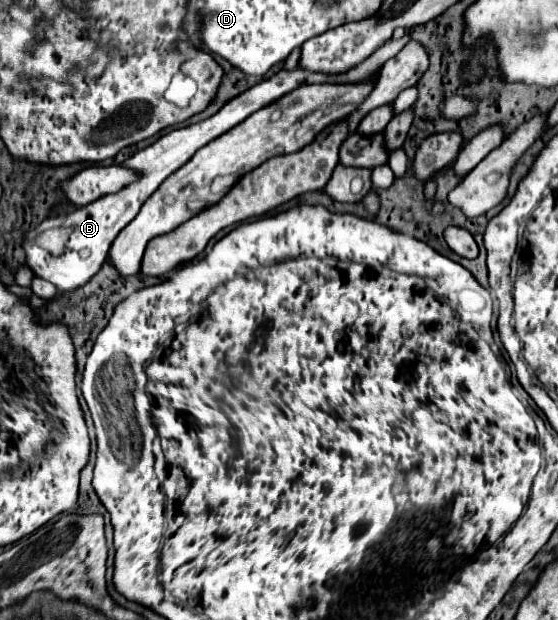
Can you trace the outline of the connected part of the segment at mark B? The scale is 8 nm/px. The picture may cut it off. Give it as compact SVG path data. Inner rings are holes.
M405 35L403 39L399 41L387 41L387 45L383 45L381 49L377 49L371 57L367 57L367 61L359 63L355 69L349 69L347 73L341 73L339 77L329 77L325 73L311 73L311 71L303 71L303 69L293 69L293 71L279 71L275 73L273 77L257 83L255 87L247 89L245 93L233 97L231 101L227 101L213 117L201 121L201 123L195 123L195 125L189 125L189 127L181 127L181 129L175 129L163 137L159 137L153 145L137 151L133 157L129 157L123 167L135 171L137 179L129 185L125 185L119 193L111 193L111 195L103 195L99 197L97 201L93 201L91 205L83 205L83 207L77 207L75 211L71 213L65 213L65 215L51 215L47 217L43 223L39 223L37 227L33 227L31 231L25 233L25 241L23 241L23 249L25 249L25 261L27 265L31 267L31 271L53 283L57 287L57 293L69 293L69 291L75 291L79 287L83 287L99 269L101 265L105 263L107 259L107 249L111 247L111 241L115 241L115 237L119 235L119 231L139 213L141 205L149 199L151 193L157 191L157 187L173 173L177 171L179 167L183 167L193 155L197 149L201 149L203 145L207 145L209 141L217 139L219 135L223 135L225 131L229 131L231 127L235 127L237 123L241 123L243 119L247 119L251 113L267 107L269 103L277 101L279 97L291 93L293 89L301 87L301 85L309 85L309 83L363 83L365 79L369 79L373 75L373 71L377 71L381 67L383 61L395 57L405 45L407 45L409 37ZM49 229L61 229L67 233L67 239L63 243L63 249L59 255L51 255L47 249L43 249L41 245L37 245L35 241L31 241L33 237L37 237L39 233L45 233Z

